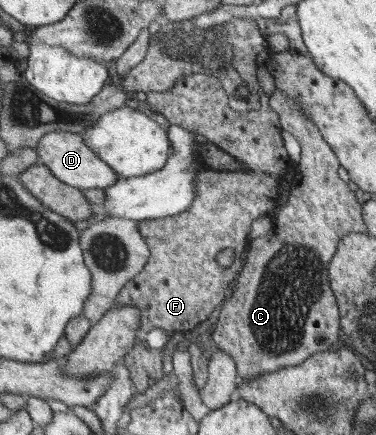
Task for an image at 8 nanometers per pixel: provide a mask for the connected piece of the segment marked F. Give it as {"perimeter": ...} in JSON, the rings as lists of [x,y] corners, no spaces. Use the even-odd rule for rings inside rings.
{"perimeter":[[[233,18],[230,22],[212,27],[214,38],[221,38],[222,43],[214,46],[214,42],[207,41],[202,45],[203,64],[198,71],[203,71],[207,64],[211,69],[216,67],[216,60],[223,65],[219,52],[232,51],[229,57],[232,55],[232,67],[241,76],[238,82],[248,84],[256,92],[253,99],[256,102],[260,100],[260,109],[244,112],[233,110],[232,96],[228,96],[222,87],[224,82],[207,70],[204,75],[195,73],[184,76],[172,92],[160,92],[160,96],[152,96],[152,100],[164,108],[163,112],[159,112],[162,118],[168,118],[169,122],[182,125],[192,133],[206,136],[246,167],[243,170],[220,171],[208,168],[195,180],[197,198],[192,201],[190,209],[163,219],[139,221],[141,235],[151,255],[144,268],[122,287],[114,304],[114,307],[139,308],[139,340],[144,339],[152,329],[184,333],[188,328],[190,331],[198,322],[206,320],[210,312],[216,312],[220,304],[224,304],[228,298],[228,285],[237,278],[243,266],[239,256],[252,240],[252,228],[256,228],[256,220],[260,220],[260,216],[270,216],[272,209],[281,207],[286,198],[286,192],[280,192],[281,176],[288,171],[295,171],[295,165],[283,143],[282,132],[285,130],[279,112],[269,106],[269,97],[262,91],[256,77],[259,68],[256,58],[259,52],[268,48],[268,42],[256,21],[252,18]],[[224,248],[235,250],[236,257],[230,267],[220,270],[216,264],[216,254]]]}

